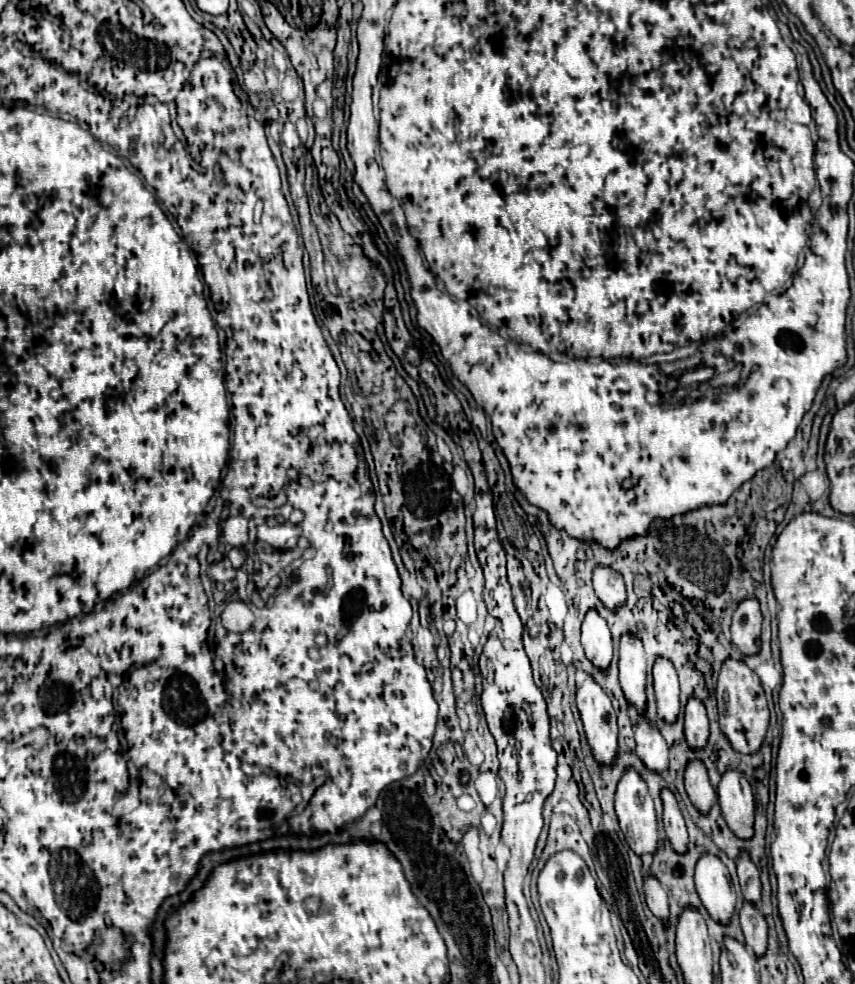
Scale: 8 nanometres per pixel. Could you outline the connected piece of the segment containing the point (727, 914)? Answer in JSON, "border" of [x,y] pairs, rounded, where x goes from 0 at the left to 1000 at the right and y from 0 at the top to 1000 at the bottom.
{"border":[[[823,867],[814,877],[812,895],[819,916],[828,924],[833,934],[842,938],[851,938],[858,928],[861,910],[854,901],[849,879],[837,869]]]}

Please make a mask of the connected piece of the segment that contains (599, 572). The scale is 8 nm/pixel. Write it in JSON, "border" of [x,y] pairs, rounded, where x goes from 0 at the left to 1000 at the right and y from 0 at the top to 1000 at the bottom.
{"border":[[[697,574],[692,582],[692,590],[695,590],[697,605],[709,617],[718,619],[732,611],[730,586],[720,578],[709,576],[709,574]]]}

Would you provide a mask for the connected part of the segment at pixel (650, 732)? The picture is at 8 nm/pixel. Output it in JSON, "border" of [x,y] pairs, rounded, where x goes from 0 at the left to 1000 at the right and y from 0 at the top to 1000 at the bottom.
{"border":[[[744,733],[742,751],[744,765],[758,782],[767,786],[781,782],[781,757],[763,733]]]}

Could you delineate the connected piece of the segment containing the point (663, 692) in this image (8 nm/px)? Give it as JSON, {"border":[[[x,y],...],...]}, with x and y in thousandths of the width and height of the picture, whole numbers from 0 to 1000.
{"border":[[[770,666],[763,678],[765,688],[765,702],[767,702],[767,714],[770,714],[770,727],[777,733],[788,733],[795,721],[793,710],[793,686],[784,670]]]}

